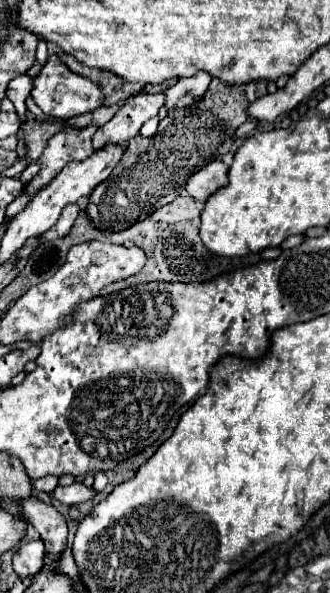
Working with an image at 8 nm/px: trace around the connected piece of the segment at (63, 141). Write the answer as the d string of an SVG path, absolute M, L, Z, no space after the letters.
M88 125L84 129L64 127L60 133L56 133L38 159L40 173L26 185L26 191L36 193L44 185L48 185L70 161L82 161L92 155L92 135L96 133L96 129L98 125Z

